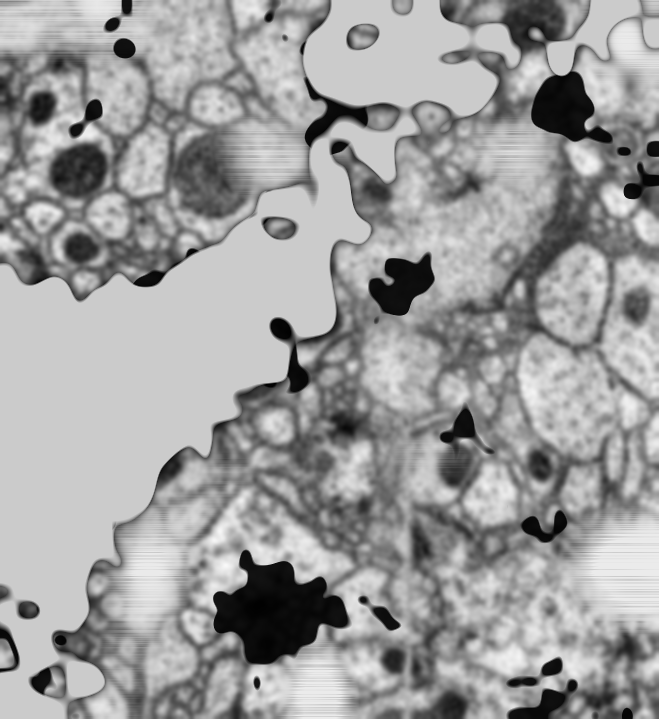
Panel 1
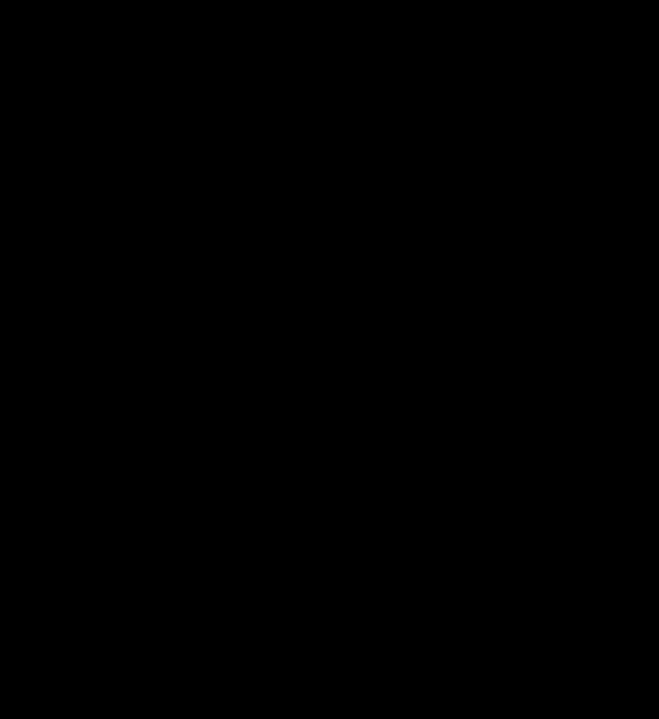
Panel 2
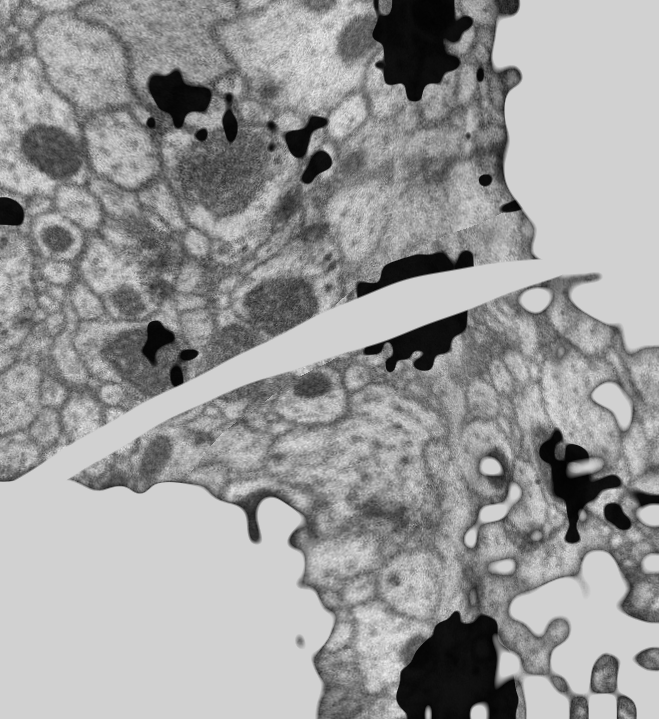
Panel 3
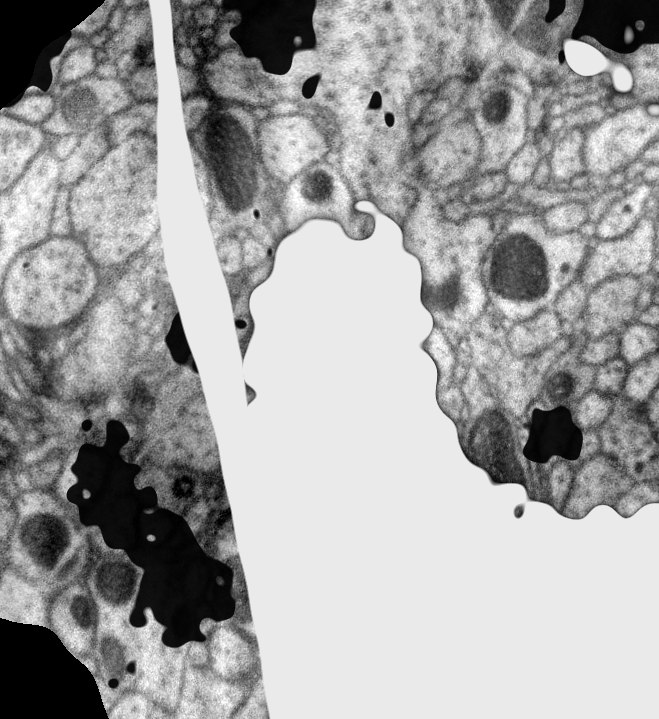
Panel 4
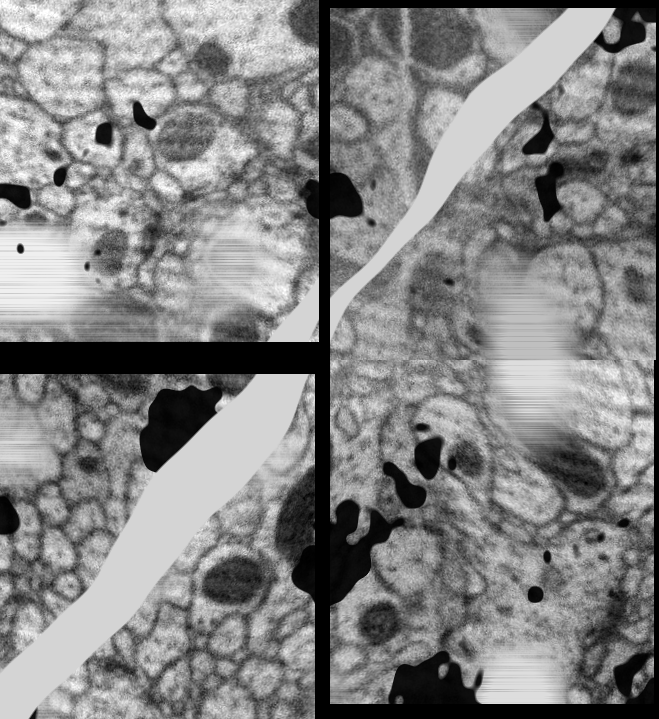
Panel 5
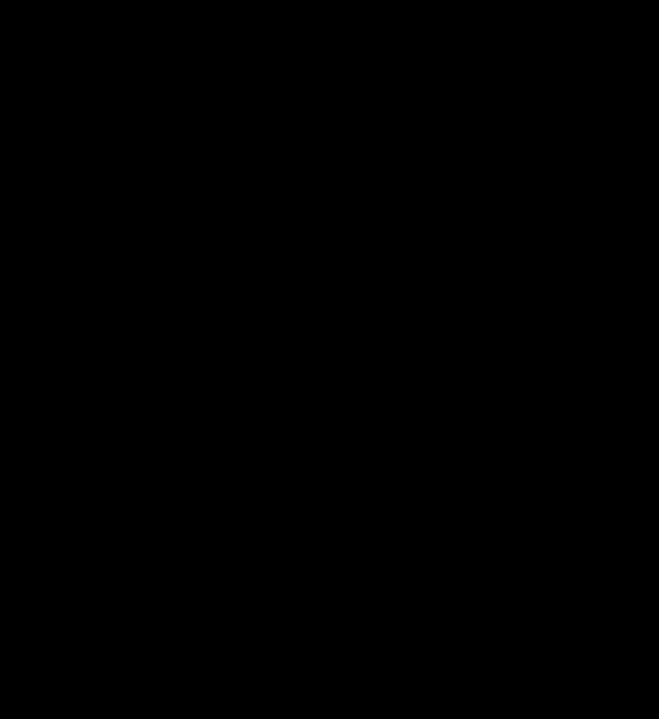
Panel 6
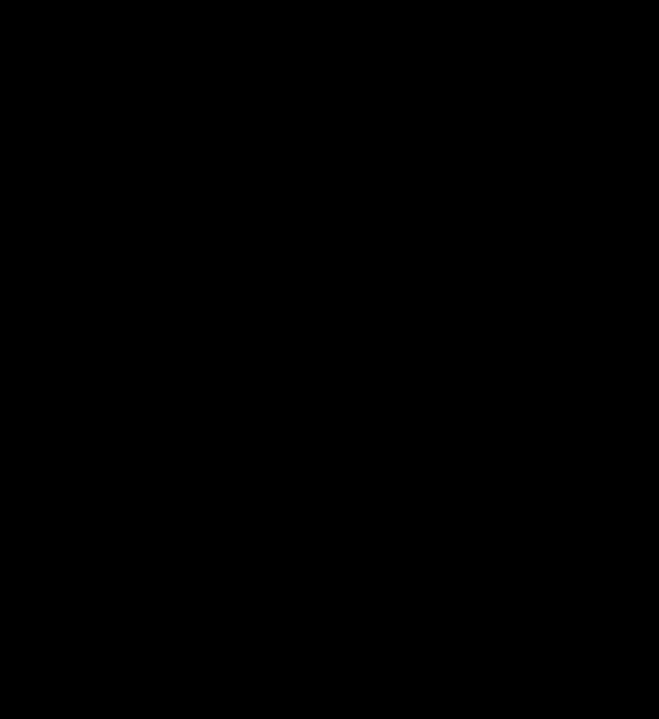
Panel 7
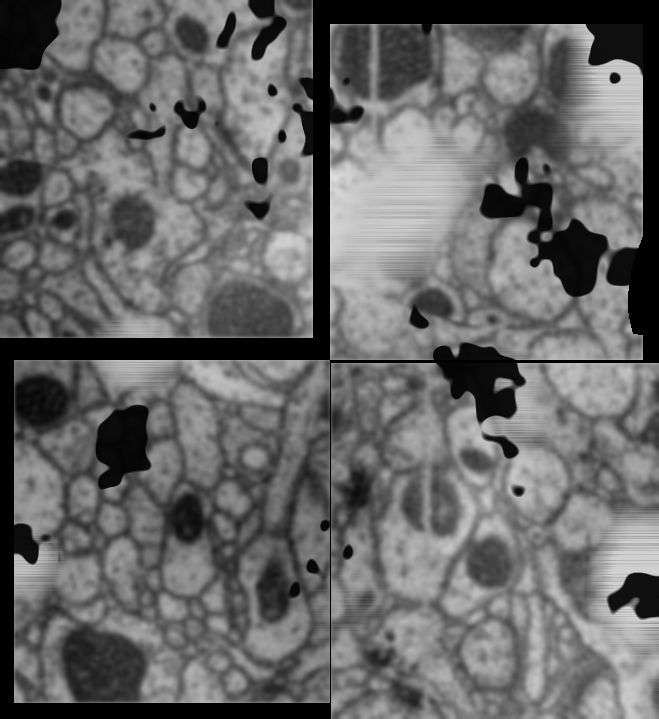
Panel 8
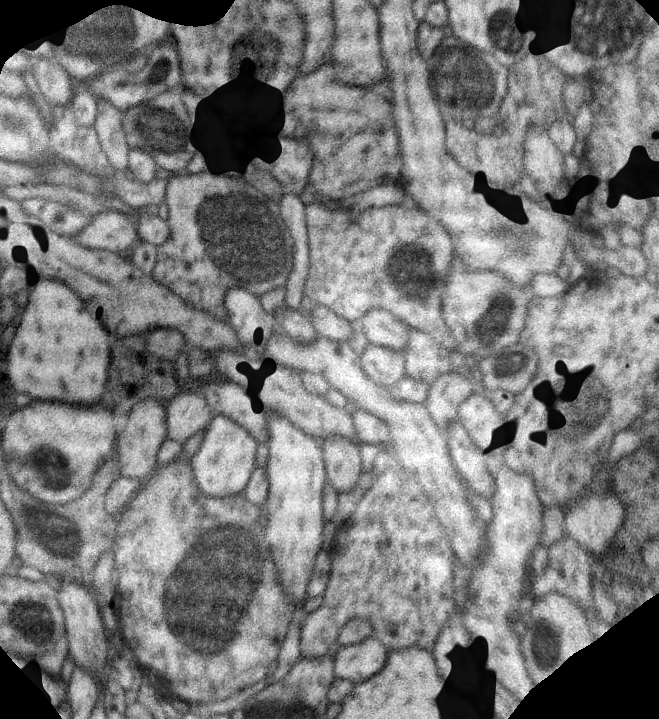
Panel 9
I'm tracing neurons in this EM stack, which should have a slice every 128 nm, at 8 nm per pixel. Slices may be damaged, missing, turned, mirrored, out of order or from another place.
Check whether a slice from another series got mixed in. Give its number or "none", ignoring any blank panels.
9

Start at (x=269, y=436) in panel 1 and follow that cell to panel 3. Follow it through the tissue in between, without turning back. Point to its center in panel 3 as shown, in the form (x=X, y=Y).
(x=312, y=399)

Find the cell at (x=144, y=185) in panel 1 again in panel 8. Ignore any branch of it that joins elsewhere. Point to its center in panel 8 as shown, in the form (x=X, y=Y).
(x=84, y=112)

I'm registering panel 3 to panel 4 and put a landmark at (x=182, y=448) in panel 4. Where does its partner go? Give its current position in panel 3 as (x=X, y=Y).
(x=369, y=189)

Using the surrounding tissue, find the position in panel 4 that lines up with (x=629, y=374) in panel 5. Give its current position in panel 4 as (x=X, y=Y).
(x=66, y=180)

